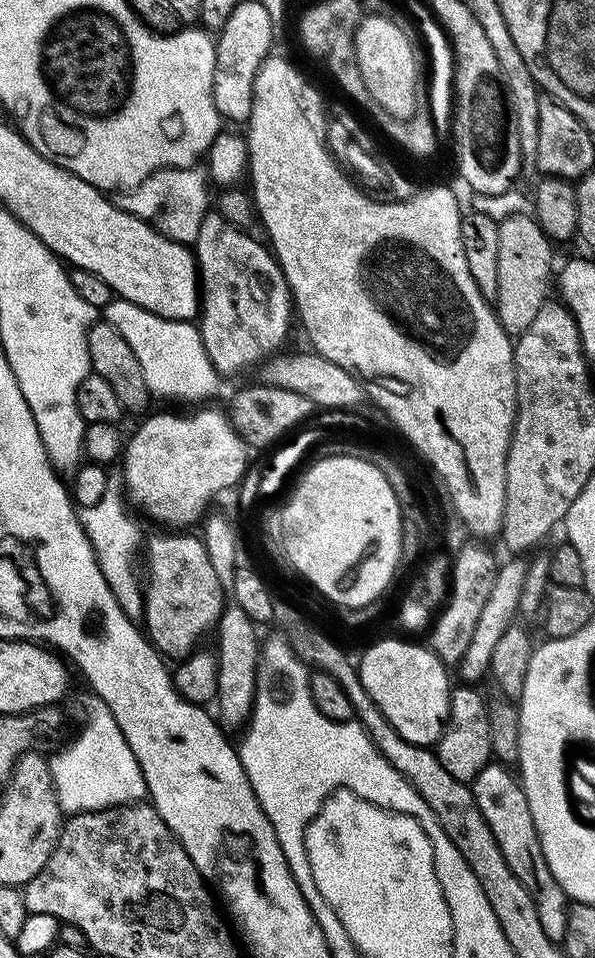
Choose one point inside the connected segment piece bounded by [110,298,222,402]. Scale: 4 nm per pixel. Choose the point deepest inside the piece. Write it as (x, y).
(173, 357)

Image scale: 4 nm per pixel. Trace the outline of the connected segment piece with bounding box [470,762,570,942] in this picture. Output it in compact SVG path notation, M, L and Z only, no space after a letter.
M489 762L470 781L470 787L474 802L478 802L478 810L482 810L482 818L486 818L486 826L490 826L494 834L494 842L498 842L498 850L502 850L502 858L506 858L506 866L510 866L510 870L514 870L514 878L518 878L518 882L530 890L530 898L534 898L534 906L538 906L542 930L546 930L550 939L563 941L570 901L562 886L558 886L558 878L550 874L550 866L546 866L546 854L542 854L542 842L534 826L534 814L530 814L530 802L517 773L509 765Z

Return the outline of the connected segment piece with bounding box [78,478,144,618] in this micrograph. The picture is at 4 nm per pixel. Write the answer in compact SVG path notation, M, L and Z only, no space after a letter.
M116 478L109 479L106 494L102 494L100 501L94 506L80 508L78 515L85 534L90 538L90 546L96 552L98 566L102 570L118 606L122 606L122 610L128 616L139 617L144 610L142 580L138 575L137 564L142 536L140 540L140 528L136 525L137 517L133 515L126 503L123 483Z

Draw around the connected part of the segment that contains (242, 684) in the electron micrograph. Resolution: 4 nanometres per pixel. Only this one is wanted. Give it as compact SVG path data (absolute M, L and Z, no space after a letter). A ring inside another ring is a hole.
M235 602L225 603L224 612L214 632L217 642L214 651L216 660L220 663L214 708L218 713L219 723L228 730L243 729L252 716L252 707L256 701L256 678L262 643L261 637L256 637L256 632L258 625L242 611L242 606L238 606Z

